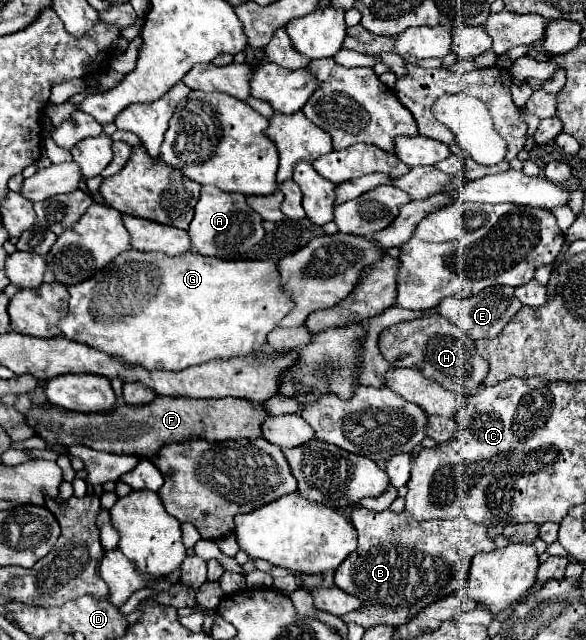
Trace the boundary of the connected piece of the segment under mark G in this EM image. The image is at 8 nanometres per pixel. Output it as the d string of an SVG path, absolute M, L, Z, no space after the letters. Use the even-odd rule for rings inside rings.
M127 250L125 254L119 254L105 270L97 272L93 278L69 286L69 314L63 316L59 320L59 330L65 338L75 340L75 342L83 342L99 352L105 352L109 356L119 358L125 366L143 366L145 370L185 370L189 366L195 364L205 364L211 360L219 360L219 358L235 358L235 356L247 356L251 350L257 350L261 346L267 344L265 336L275 328L275 324L291 310L291 302L289 298L285 298L285 294L281 294L279 290L279 274L275 268L275 262L265 262L265 260L219 260L213 256L201 256L195 254L193 250L189 254L177 256L177 258L169 258L165 254L145 254L145 252L137 252L137 250Z

